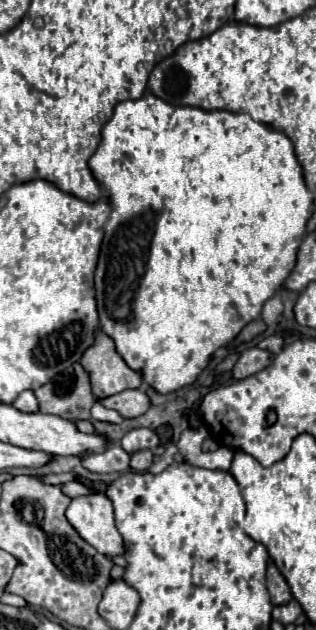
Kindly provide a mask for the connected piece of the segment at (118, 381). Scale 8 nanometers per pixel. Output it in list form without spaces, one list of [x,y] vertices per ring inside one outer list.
[[[100,328],[94,334],[94,344],[82,354],[80,364],[90,376],[96,398],[112,396],[120,390],[138,388],[142,384],[140,374],[126,366],[114,348],[114,342]]]

